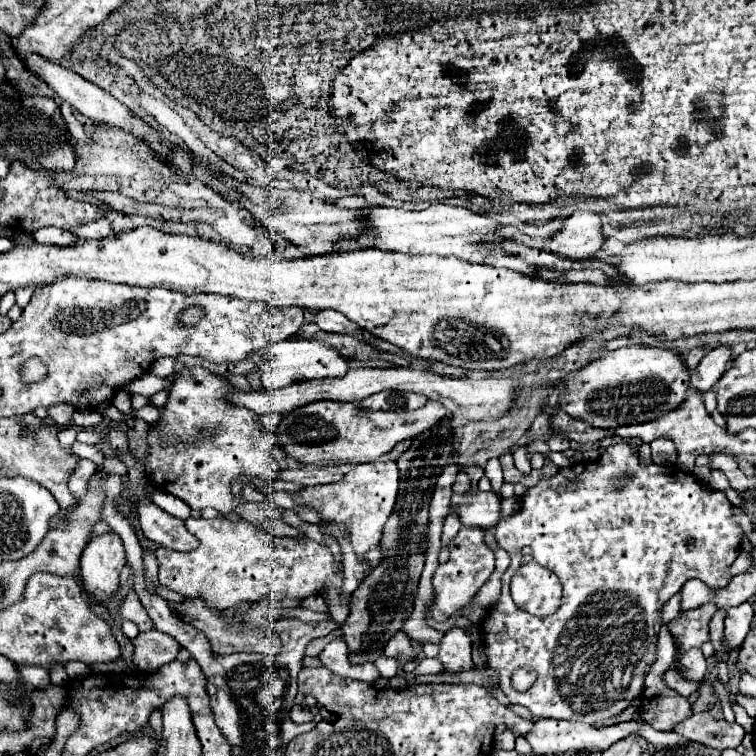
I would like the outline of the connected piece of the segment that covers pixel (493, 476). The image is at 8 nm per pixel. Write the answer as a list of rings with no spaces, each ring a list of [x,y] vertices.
[[[490,459],[484,467],[484,475],[490,479],[490,483],[494,485],[494,491],[500,493],[500,487],[502,487],[502,467],[498,463],[498,459]]]

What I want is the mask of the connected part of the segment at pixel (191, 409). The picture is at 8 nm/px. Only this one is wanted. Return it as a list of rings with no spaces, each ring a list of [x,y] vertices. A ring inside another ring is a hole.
[[[192,367],[188,371],[180,371],[170,389],[166,411],[156,422],[156,429],[152,427],[150,435],[148,435],[150,457],[148,457],[148,463],[144,465],[144,469],[146,469],[150,483],[156,489],[166,491],[166,493],[176,495],[178,499],[186,501],[194,511],[212,507],[220,513],[230,513],[236,505],[242,503],[242,497],[234,497],[230,491],[230,481],[236,475],[246,473],[246,475],[262,477],[264,481],[274,481],[280,471],[280,465],[276,463],[276,459],[272,455],[272,449],[274,449],[272,439],[266,435],[260,417],[250,409],[234,407],[234,405],[226,403],[224,397],[226,397],[226,391],[230,391],[230,389],[232,389],[232,385],[228,385],[218,375],[214,375],[202,367]],[[200,429],[210,429],[216,435],[210,439],[200,439],[198,437]],[[163,437],[168,437],[168,447],[162,441]]]

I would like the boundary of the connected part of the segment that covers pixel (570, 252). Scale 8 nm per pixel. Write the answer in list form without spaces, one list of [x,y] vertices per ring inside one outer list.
[[[576,211],[564,219],[562,229],[552,235],[550,251],[560,257],[584,259],[600,249],[604,243],[602,223],[594,211]]]

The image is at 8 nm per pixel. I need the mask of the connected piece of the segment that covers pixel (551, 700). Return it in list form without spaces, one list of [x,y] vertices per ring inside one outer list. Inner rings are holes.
[[[616,443],[616,445],[610,445],[604,449],[604,453],[600,455],[602,459],[600,461],[582,461],[582,463],[576,463],[574,467],[566,467],[562,469],[560,473],[548,477],[548,479],[540,479],[534,487],[526,489],[526,493],[520,497],[520,509],[514,511],[510,517],[504,517],[496,527],[494,527],[494,537],[496,537],[496,543],[500,549],[508,551],[512,563],[510,567],[506,569],[506,573],[502,575],[502,595],[498,599],[498,603],[494,605],[494,609],[488,611],[484,623],[482,623],[482,629],[484,629],[484,643],[486,643],[486,655],[488,655],[488,661],[490,661],[490,667],[492,669],[498,669],[500,673],[500,689],[506,693],[506,697],[510,699],[510,703],[516,703],[516,705],[524,705],[528,707],[534,717],[552,717],[552,719],[566,719],[566,721],[584,721],[584,723],[598,723],[598,721],[604,721],[608,717],[614,717],[618,715],[620,711],[624,711],[630,701],[638,695],[642,695],[642,689],[644,689],[644,677],[650,669],[650,665],[654,663],[656,659],[656,637],[658,637],[658,631],[660,631],[660,625],[662,625],[662,619],[660,619],[660,611],[662,611],[662,605],[672,597],[676,595],[682,585],[692,579],[692,577],[700,577],[704,583],[708,583],[712,589],[718,589],[718,587],[724,587],[730,577],[724,577],[724,571],[734,563],[734,559],[738,557],[740,553],[740,541],[744,537],[742,529],[734,523],[732,519],[732,505],[730,501],[726,499],[724,491],[712,491],[708,487],[702,487],[700,481],[690,475],[690,473],[684,473],[680,467],[672,467],[672,465],[656,465],[656,463],[650,463],[650,465],[644,465],[640,463],[640,455],[632,451],[632,447],[628,443]],[[686,539],[694,539],[696,545],[694,549],[686,549]],[[522,545],[528,545],[530,547],[530,555],[532,559],[550,569],[562,583],[564,591],[562,591],[562,605],[558,607],[558,611],[554,615],[548,615],[548,617],[534,617],[522,609],[516,607],[516,603],[512,601],[510,597],[510,579],[514,575],[514,571],[520,567],[520,549]],[[620,665],[620,681],[610,681],[612,677],[612,669]],[[520,667],[528,667],[532,671],[536,671],[536,683],[528,689],[528,691],[516,691],[510,683],[512,679],[512,673]]]

